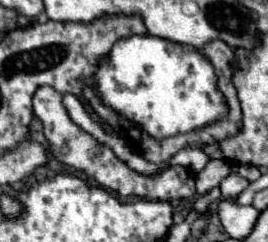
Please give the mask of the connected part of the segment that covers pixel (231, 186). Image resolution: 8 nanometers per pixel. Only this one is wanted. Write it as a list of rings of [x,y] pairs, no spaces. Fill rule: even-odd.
[[[229,173],[223,181],[221,181],[221,193],[223,193],[223,199],[227,199],[227,201],[231,201],[231,199],[235,199],[245,187],[249,185],[249,181],[247,179],[243,179],[241,175],[237,175],[237,173]]]

